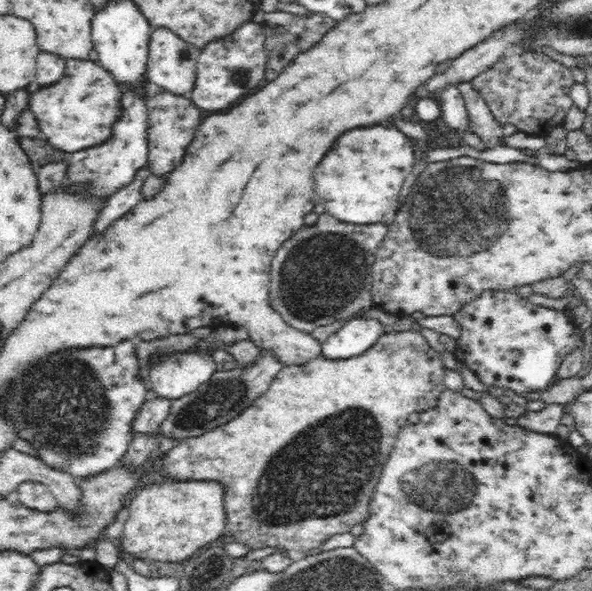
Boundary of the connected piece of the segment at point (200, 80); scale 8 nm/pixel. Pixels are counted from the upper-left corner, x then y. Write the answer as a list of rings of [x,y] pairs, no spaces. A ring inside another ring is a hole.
[[[248,22],[228,37],[209,42],[198,57],[196,83],[190,100],[204,110],[226,110],[244,94],[250,94],[264,80],[267,52],[264,47],[266,34],[260,24]]]

